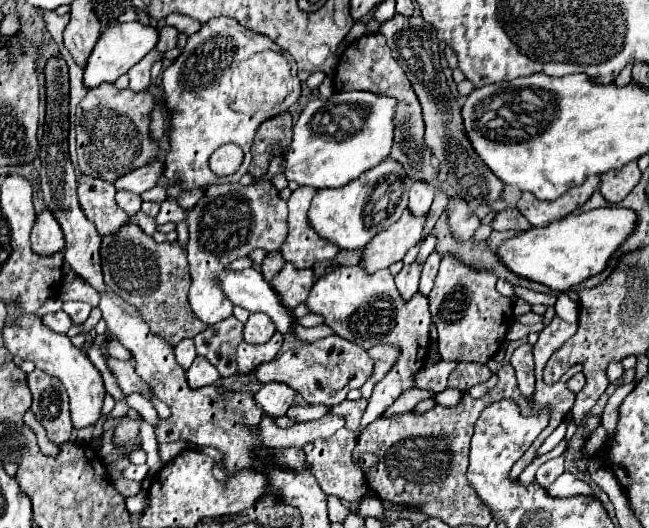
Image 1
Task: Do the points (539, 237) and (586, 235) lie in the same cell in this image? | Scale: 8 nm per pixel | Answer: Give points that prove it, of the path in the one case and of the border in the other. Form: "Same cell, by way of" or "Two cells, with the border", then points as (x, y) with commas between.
Same cell, by way of (562, 242)

